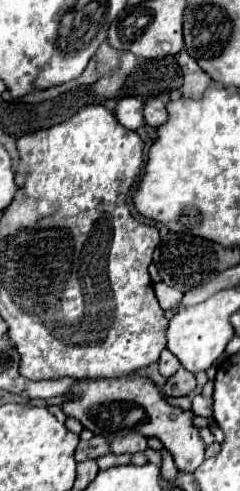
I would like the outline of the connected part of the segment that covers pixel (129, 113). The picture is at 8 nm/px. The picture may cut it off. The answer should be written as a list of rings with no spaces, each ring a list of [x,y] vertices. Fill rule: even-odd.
[[[124,97],[116,105],[116,117],[118,121],[128,127],[128,129],[138,129],[144,125],[144,115],[142,115],[144,101],[138,97]]]

